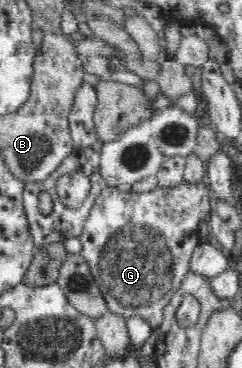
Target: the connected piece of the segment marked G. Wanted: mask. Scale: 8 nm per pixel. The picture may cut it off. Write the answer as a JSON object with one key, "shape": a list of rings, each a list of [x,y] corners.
{"shape":[[[205,178],[200,182],[182,179],[176,186],[159,187],[150,192],[122,192],[106,185],[88,212],[80,242],[81,255],[107,305],[107,310],[122,315],[126,320],[140,316],[153,328],[162,324],[162,310],[190,270],[190,258],[201,244],[198,224],[208,221],[213,210],[211,191]]]}

